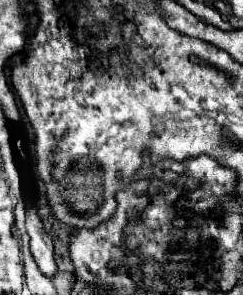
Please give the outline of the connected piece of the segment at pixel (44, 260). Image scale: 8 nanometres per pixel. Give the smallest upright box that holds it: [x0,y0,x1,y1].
[27,206,57,278]

